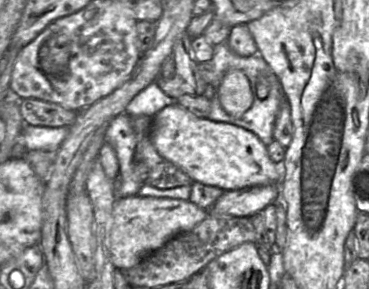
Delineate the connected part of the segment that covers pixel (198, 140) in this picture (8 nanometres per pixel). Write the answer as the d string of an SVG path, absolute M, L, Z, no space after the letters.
M177 103L155 114L149 138L157 152L186 172L193 182L231 191L280 184L282 179L281 164L271 160L267 146L252 131L229 123L199 118Z

